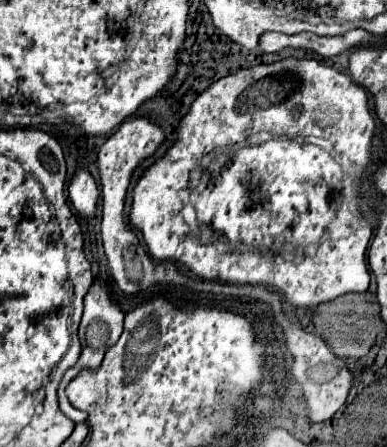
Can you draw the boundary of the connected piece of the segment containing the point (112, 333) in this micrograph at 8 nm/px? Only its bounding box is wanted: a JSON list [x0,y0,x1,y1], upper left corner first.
[59,283,125,423]

